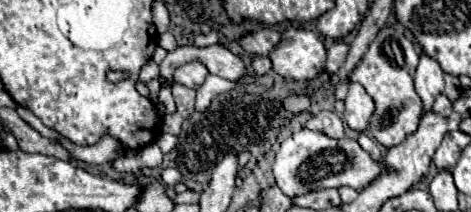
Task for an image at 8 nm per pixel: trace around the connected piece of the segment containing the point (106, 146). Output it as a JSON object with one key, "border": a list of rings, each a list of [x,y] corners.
{"border":[[[106,132],[94,146],[74,146],[66,138],[62,138],[60,144],[66,150],[70,150],[72,156],[88,164],[106,164],[106,162],[114,162],[118,156],[124,156],[122,144],[110,132]]]}

